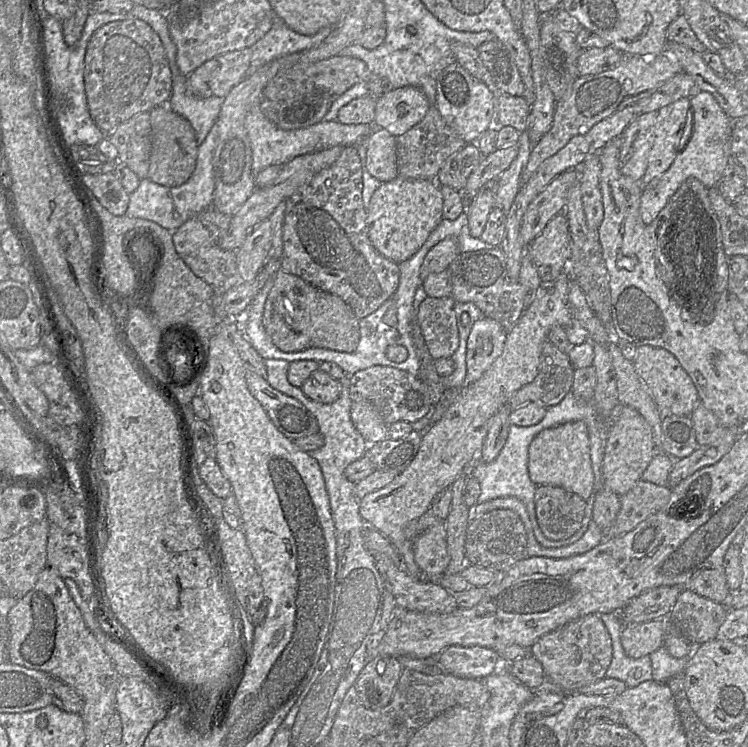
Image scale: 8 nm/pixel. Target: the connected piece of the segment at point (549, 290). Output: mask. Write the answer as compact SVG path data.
M568 272L561 273L553 282L543 284L537 292L534 301L525 308L518 322L512 329L507 331L507 336L502 353L494 360L483 375L472 383L467 383L459 388L454 401L436 424L423 433L419 451L411 464L387 486L366 494L360 500L360 513L368 524L384 536L396 548L401 556L403 570L413 577L422 578L423 572L414 559L414 541L405 537L404 527L412 520L423 515L432 505L437 494L451 487L461 473L474 463L484 445L491 420L496 413L509 404L511 397L524 385L532 382L539 372L543 343L547 340L549 330L555 325L566 326L572 318L569 307L570 275Z

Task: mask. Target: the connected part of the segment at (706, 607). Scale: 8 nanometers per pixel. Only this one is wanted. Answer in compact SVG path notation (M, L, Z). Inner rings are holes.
M683 589L668 616L671 629L677 630L694 646L716 638L719 627L724 622L728 608L691 590Z

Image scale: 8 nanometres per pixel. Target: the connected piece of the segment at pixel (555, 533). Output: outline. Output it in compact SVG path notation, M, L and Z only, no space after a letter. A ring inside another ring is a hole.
M539 485L535 491L539 527L550 540L564 540L582 526L587 501L565 488Z

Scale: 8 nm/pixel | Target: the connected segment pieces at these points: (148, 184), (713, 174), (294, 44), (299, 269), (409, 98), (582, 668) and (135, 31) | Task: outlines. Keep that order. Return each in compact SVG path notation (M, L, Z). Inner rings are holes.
M217 121L209 131L205 141L199 145L197 165L190 179L179 187L166 187L153 182L150 178L141 179L139 187L130 194L130 202L125 213L128 217L153 221L171 231L212 204L215 192L213 157L218 145Z
M697 88L694 95L690 97L690 107L693 111L693 119L688 143L662 175L644 186L641 195L640 215L645 224L652 223L666 206L670 197L686 179L695 178L707 189L716 186L730 160L732 119L725 113L710 92L698 90Z
M286 24L273 25L260 40L250 47L251 61L246 76L251 76L269 61L318 46L333 28L326 27L313 35L304 35L290 29Z
M356 145L345 146L336 161L322 169L287 199L283 229L281 269L322 290L343 298L359 319L376 311L397 290L401 271L397 263L380 254L367 233L367 209L363 203L363 171Z
M395 88L376 99L374 125L398 137L419 123L429 108L429 100L419 88Z
M598 614L585 615L543 635L528 650L541 663L546 678L565 693L605 678L613 653L611 636Z
M131 17L95 31L85 54L85 90L90 115L103 133L111 133L133 116L167 105L173 71L159 35L145 21Z

